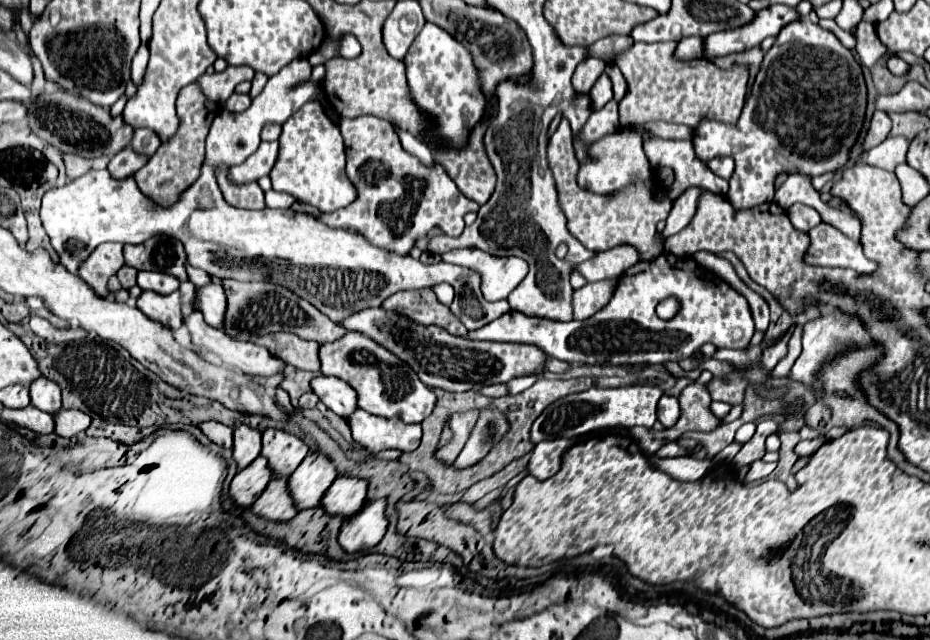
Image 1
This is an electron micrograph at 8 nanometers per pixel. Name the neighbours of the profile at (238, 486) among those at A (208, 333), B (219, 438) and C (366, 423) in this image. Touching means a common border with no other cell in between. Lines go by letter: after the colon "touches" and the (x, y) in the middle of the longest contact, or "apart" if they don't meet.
A: apart
B: apart
C: apart

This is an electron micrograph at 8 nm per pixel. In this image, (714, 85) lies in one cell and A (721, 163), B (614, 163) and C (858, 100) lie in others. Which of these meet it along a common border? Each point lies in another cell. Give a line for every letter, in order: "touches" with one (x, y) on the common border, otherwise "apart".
A: apart
B: touches (659, 120)
C: touches (723, 121)

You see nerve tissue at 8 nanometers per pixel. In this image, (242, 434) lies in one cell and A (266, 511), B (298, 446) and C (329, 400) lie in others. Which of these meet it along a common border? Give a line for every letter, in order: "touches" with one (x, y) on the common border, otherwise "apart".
A: apart
B: touches (261, 441)
C: apart

